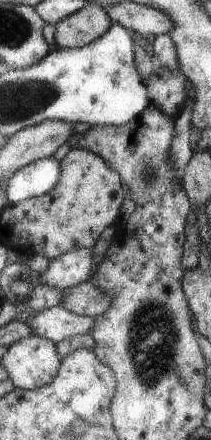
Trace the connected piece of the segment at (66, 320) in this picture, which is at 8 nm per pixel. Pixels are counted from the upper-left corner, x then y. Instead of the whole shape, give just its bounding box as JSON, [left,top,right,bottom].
[26,304,94,343]

